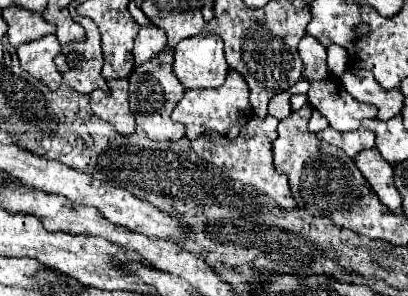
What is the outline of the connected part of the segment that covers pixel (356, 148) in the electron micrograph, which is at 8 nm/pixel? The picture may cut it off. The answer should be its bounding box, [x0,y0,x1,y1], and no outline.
[316,128,374,158]

